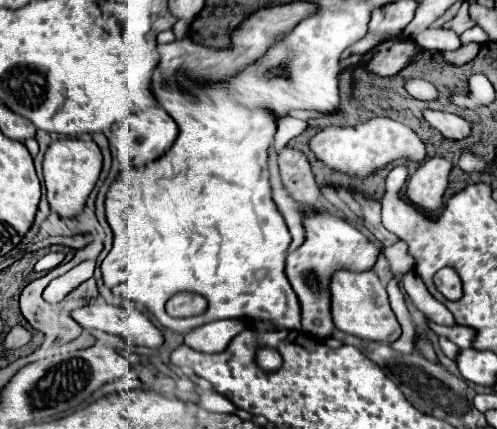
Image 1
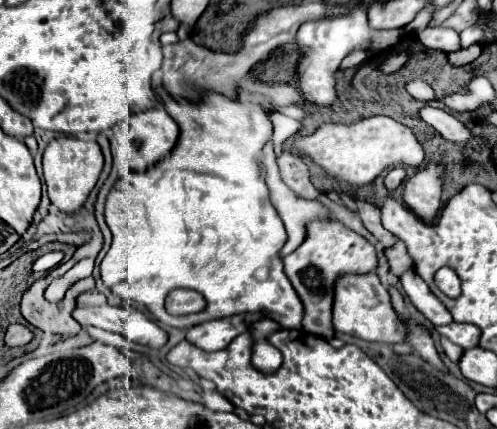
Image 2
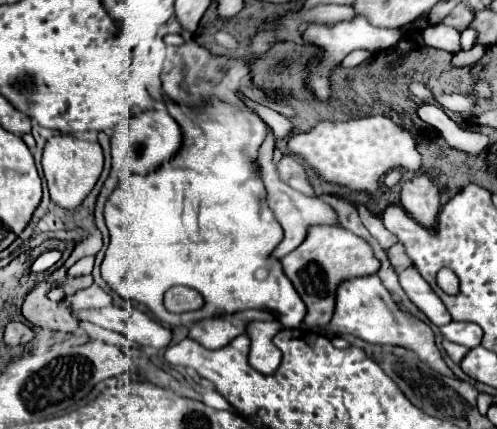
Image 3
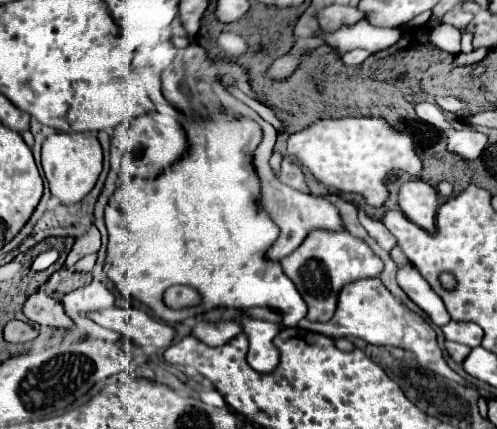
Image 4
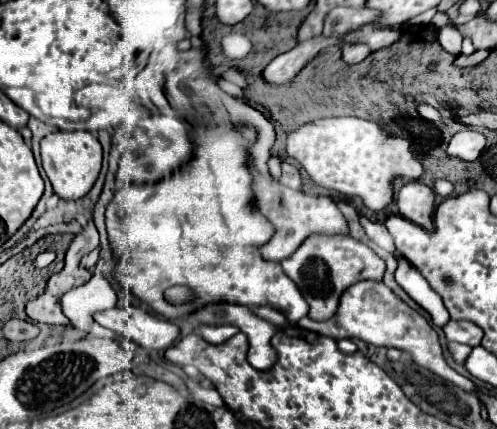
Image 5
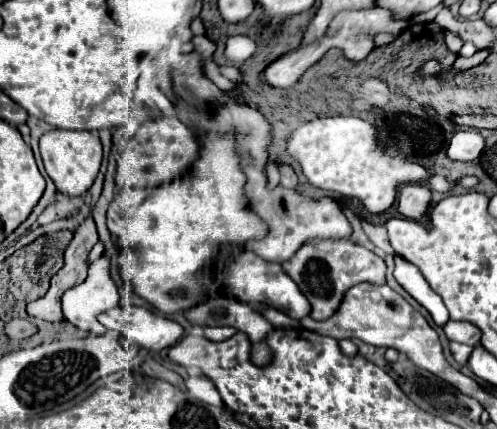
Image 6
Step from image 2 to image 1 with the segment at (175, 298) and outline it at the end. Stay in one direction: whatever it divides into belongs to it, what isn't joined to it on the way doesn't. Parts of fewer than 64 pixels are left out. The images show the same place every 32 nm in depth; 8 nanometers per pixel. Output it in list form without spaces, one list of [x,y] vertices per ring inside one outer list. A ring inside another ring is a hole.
[[[176,292],[176,296],[172,296],[172,298],[168,300],[168,304],[166,304],[165,308],[170,316],[187,318],[202,314],[196,312],[204,308],[205,304],[207,310],[207,301],[205,298],[198,294],[194,294],[194,292]],[[173,306],[181,306],[183,310],[188,313],[173,313]]]

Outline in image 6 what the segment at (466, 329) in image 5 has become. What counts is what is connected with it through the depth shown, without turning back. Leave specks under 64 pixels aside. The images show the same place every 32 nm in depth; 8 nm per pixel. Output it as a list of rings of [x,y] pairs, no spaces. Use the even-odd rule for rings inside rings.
[[[448,322],[444,326],[444,332],[450,342],[459,342],[472,348],[480,344],[480,330],[470,322]],[[448,326],[452,326],[454,330],[448,330]]]

